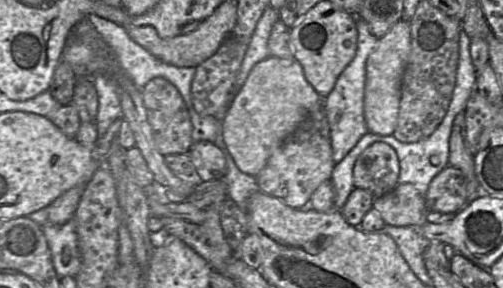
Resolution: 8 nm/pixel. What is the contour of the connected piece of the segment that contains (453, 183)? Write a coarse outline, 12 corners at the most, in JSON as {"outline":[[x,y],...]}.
{"outline":[[444,168],[425,194],[429,211],[456,214],[468,204],[466,178]]}

